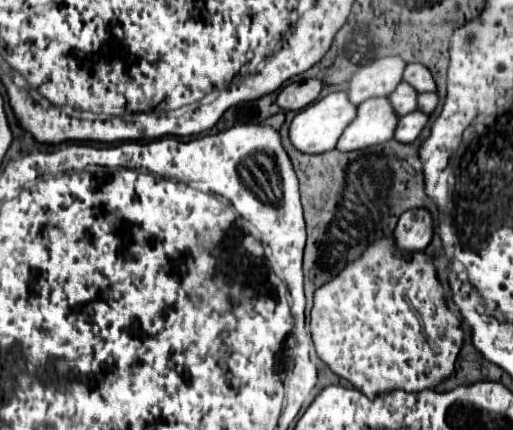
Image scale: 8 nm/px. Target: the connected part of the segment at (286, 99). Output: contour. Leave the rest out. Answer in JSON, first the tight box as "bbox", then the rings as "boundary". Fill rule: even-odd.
{"bbox":[277,79,323,111],"boundary":[[[309,79],[309,81],[301,81],[301,83],[289,83],[277,95],[277,105],[281,107],[281,111],[305,109],[309,103],[313,103],[319,97],[321,87],[323,85],[317,79]]]}

